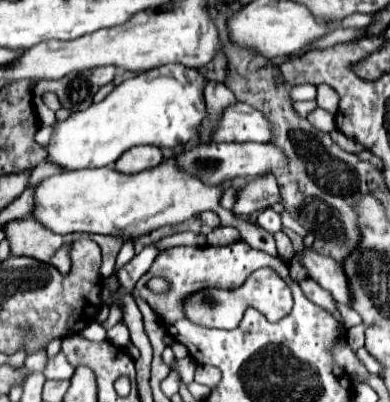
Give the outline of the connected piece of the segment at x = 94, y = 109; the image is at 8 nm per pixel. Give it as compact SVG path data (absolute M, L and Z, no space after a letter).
M178 63L138 73L136 77L120 83L104 101L92 103L84 111L74 111L64 121L56 121L52 139L48 145L42 145L42 149L48 153L48 159L52 163L62 167L64 171L70 171L70 169L96 169L112 165L124 151L136 145L182 147L196 135L196 127L206 117L206 105L202 97L202 87L206 83L204 78L206 77L196 69L188 69Z

